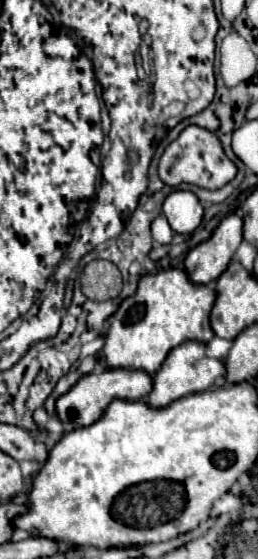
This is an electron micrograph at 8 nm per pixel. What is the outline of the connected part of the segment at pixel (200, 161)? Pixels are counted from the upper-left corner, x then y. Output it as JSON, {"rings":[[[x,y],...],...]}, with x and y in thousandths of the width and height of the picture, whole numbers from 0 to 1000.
{"rings":[[[733,224],[702,234],[702,242],[640,267],[624,288],[616,288],[616,317],[640,331],[694,331],[694,327],[740,327],[771,331],[787,338],[857,338],[880,331],[919,309],[919,299],[880,284],[849,249],[764,224]]]}

